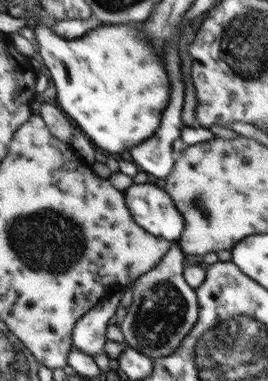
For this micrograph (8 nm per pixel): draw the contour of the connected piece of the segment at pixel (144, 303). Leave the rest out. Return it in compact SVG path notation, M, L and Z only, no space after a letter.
M174 243L166 255L144 276L131 285L132 303L120 324L128 347L153 361L172 355L190 333L199 318L196 290L184 279L184 253Z

